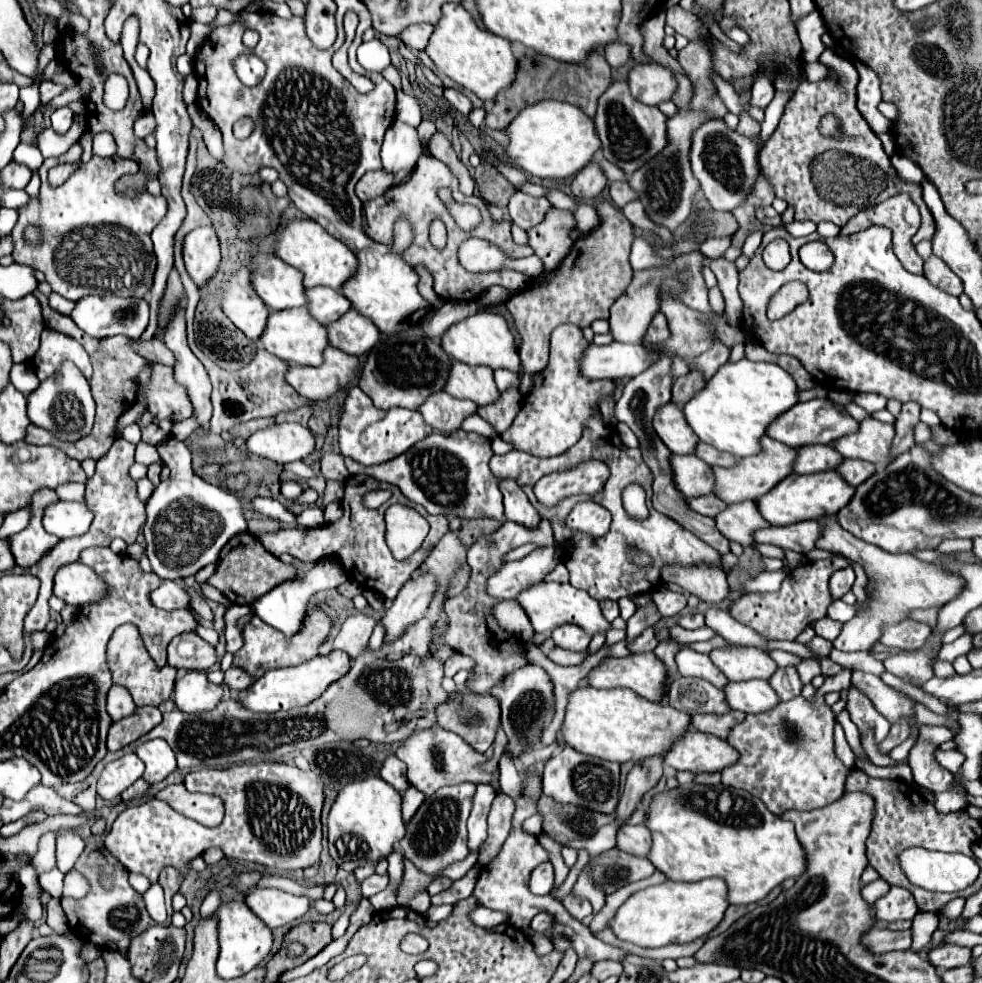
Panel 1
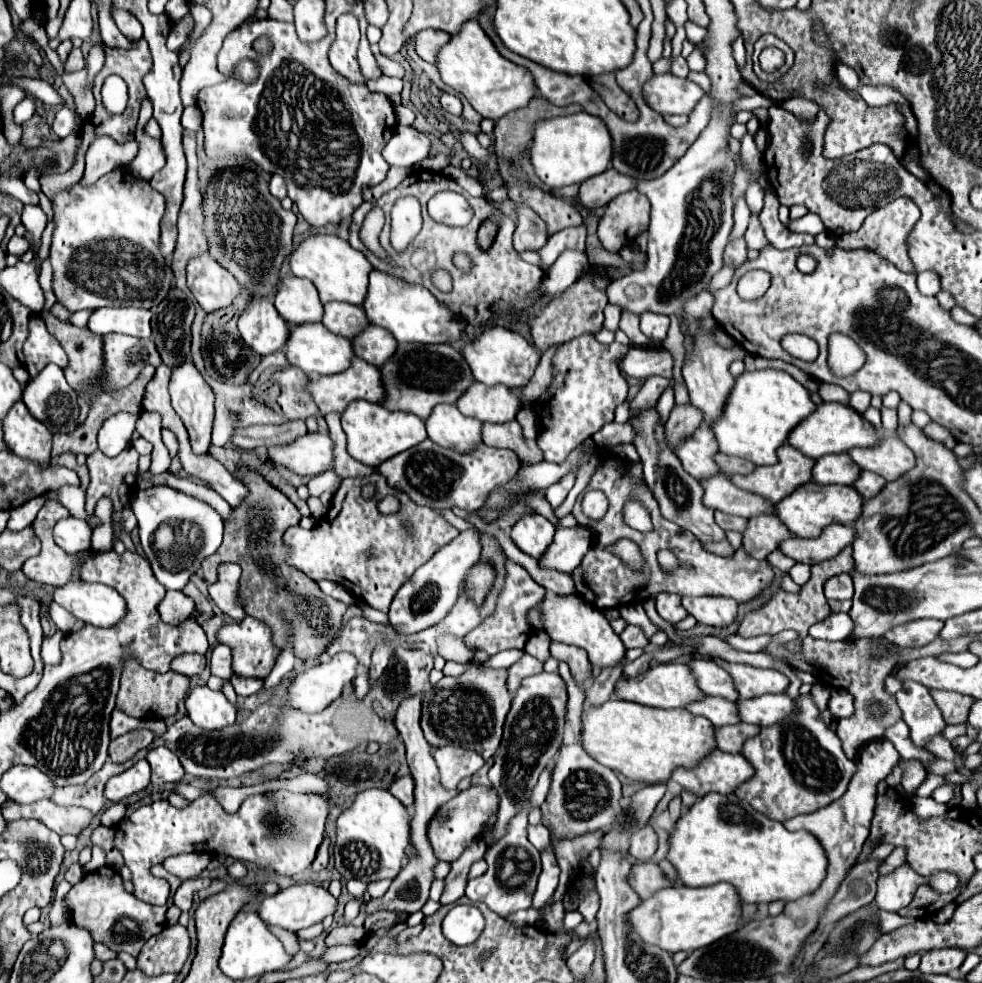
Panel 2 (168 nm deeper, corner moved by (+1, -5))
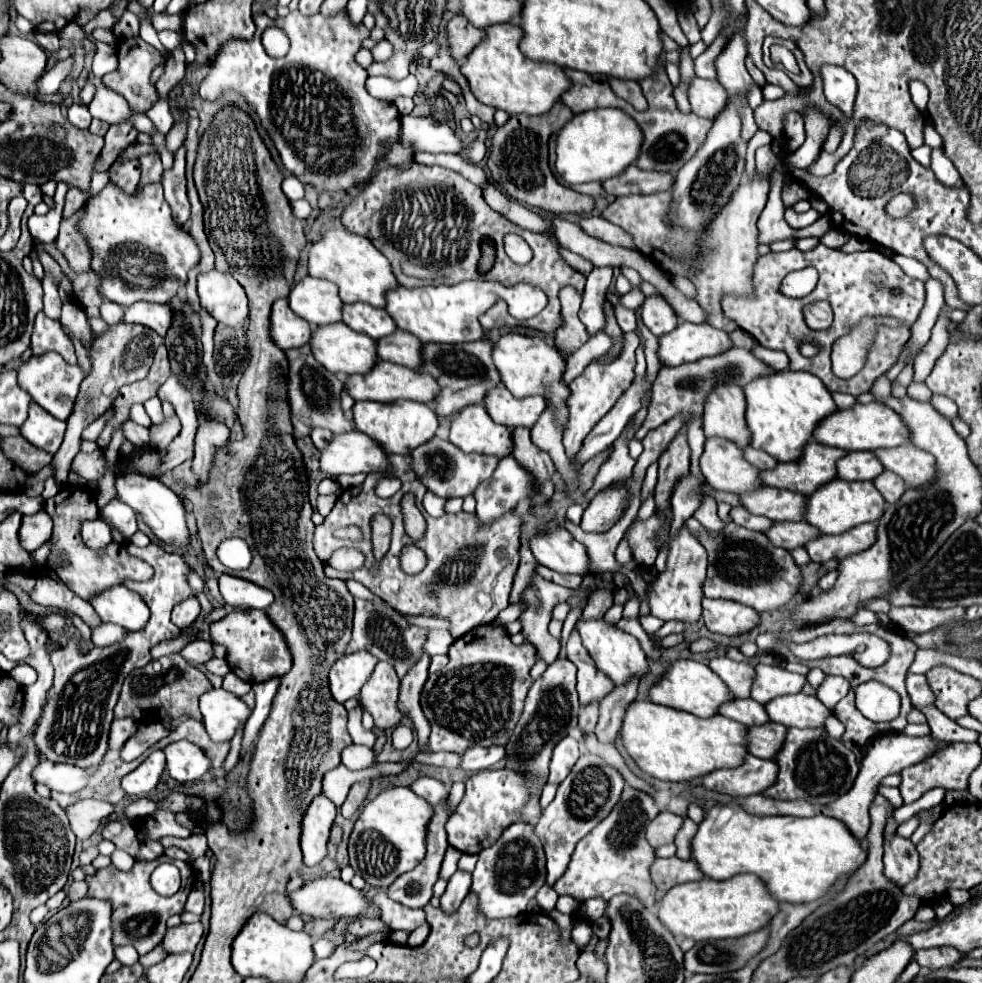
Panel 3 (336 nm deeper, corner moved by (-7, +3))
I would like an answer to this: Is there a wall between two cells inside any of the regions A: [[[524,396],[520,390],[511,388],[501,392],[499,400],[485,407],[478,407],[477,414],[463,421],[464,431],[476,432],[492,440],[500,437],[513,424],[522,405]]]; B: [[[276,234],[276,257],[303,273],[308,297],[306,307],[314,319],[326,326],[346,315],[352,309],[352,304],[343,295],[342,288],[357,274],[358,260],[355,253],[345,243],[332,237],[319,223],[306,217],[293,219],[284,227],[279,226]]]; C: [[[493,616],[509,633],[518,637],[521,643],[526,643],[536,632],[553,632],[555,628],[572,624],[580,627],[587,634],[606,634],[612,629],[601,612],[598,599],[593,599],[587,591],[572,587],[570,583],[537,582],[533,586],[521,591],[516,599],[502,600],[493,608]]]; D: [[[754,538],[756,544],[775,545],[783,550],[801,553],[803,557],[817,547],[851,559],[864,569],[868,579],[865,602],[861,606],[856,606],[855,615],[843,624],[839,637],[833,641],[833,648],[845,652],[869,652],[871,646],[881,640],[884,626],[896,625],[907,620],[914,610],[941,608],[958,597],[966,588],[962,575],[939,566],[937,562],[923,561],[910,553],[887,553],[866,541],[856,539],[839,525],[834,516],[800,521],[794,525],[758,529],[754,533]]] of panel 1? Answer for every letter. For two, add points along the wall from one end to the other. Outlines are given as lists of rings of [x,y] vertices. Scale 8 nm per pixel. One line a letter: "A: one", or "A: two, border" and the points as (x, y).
A: two, border (477, 414), (493, 428), (497, 436)
B: two, border (306, 289), (323, 285), (341, 290)
C: two, border (516, 599), (527, 616), (535, 632)
D: two, border (815, 520), (821, 526), (816, 546)

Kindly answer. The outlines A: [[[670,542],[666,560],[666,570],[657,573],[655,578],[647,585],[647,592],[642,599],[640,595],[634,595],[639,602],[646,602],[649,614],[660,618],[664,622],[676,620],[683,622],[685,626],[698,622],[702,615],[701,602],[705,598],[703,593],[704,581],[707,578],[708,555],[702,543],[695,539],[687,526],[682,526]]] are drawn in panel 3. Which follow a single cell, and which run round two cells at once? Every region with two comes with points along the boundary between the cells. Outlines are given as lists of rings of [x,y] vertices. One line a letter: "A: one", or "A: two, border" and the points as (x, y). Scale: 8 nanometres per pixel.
A: one

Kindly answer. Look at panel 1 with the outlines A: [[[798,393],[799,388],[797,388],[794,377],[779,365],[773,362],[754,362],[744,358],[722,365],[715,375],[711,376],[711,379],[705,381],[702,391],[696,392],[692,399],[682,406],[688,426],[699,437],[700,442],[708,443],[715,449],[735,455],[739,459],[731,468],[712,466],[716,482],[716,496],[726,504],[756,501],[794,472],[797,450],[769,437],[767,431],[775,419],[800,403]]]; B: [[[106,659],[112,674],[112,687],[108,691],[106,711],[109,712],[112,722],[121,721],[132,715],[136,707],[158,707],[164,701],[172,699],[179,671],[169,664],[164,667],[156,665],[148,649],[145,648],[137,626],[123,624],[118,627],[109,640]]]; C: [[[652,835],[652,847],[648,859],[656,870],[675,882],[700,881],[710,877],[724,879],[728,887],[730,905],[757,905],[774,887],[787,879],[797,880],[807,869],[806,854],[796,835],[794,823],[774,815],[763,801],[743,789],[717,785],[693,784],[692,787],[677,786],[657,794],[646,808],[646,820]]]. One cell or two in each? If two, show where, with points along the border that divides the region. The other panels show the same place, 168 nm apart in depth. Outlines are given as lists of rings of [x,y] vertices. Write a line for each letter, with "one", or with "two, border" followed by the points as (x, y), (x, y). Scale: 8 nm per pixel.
A: two, border (766, 433), (760, 439), (761, 449), (756, 454), (739, 459)
B: two, border (112, 684), (122, 686), (136, 706)
C: one

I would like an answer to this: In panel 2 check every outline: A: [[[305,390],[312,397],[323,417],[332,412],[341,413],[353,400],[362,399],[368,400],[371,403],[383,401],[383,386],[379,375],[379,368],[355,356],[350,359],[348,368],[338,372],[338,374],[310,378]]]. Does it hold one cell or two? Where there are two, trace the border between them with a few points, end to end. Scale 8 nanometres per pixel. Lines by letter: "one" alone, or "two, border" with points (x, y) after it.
A: one

